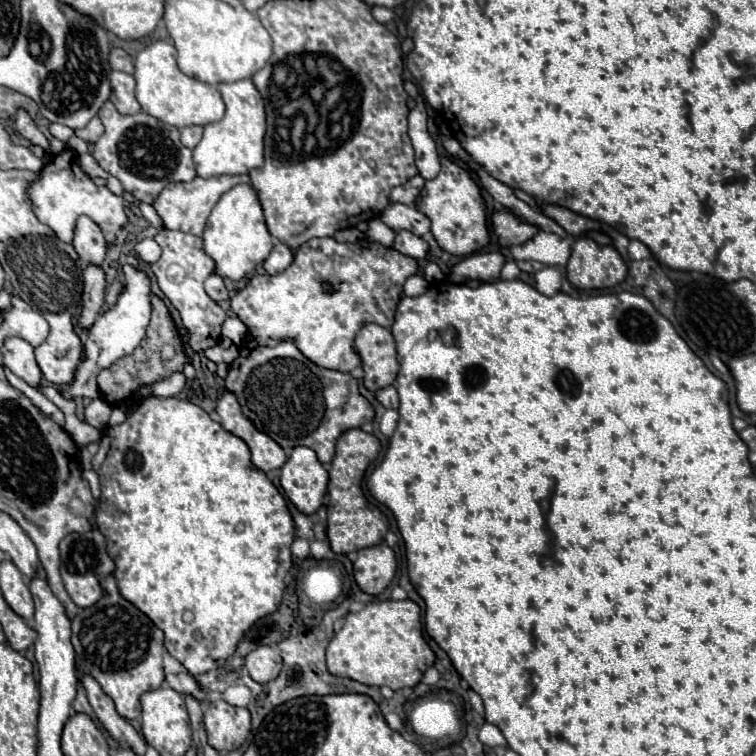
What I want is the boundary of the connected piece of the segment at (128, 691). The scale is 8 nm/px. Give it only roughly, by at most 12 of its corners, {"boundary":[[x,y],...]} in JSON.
{"boundary":[[113,575],[71,643],[125,719],[159,689],[163,633]]}

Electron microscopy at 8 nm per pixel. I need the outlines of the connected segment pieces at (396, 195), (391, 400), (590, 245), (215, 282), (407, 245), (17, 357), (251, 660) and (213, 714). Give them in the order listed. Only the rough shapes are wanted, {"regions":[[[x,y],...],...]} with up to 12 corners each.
{"regions":[[[421,175],[395,187],[389,195],[393,203],[413,205],[425,179]],[[395,387],[379,389],[377,401],[387,409],[399,407]],[[575,239],[567,263],[573,287],[607,289],[627,265],[615,247]],[[219,275],[205,281],[205,293],[221,303],[229,291]],[[396,233],[392,248],[413,259],[429,249],[421,237]],[[21,337],[3,343],[3,363],[31,387],[41,381],[33,347]],[[261,645],[245,657],[253,681],[267,683],[281,671],[277,645]],[[221,699],[203,713],[209,745],[239,749],[251,731],[249,711]]]}

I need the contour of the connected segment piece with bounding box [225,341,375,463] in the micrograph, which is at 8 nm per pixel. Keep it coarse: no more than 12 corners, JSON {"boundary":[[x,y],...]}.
{"boundary":[[291,341],[243,343],[225,387],[285,451],[333,459],[375,417]]}

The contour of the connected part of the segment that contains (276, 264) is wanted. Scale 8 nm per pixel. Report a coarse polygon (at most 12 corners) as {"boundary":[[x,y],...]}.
{"boundary":[[277,243],[263,267],[269,275],[285,271],[293,263],[293,251]]}

